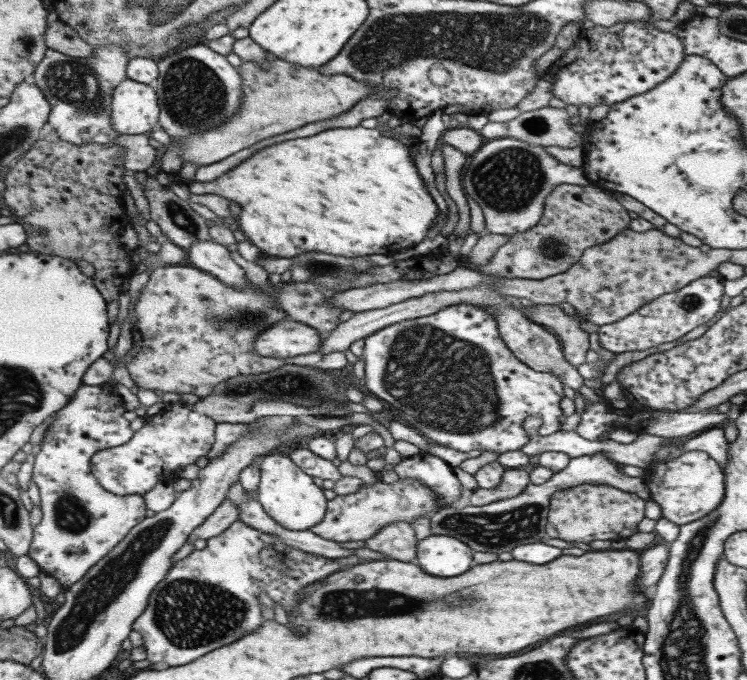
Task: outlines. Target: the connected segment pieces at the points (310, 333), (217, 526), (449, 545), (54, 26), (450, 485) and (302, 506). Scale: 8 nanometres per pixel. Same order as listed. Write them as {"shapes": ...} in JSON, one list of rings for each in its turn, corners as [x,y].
{"shapes":[[[[282,319],[262,331],[254,339],[254,352],[262,357],[282,358],[306,356],[318,352],[324,335],[308,324]]],[[[227,497],[218,508],[212,512],[208,519],[201,525],[198,525],[198,528],[194,528],[186,542],[194,544],[198,538],[208,540],[214,536],[218,536],[218,534],[224,532],[232,523],[238,520],[238,511],[239,508],[237,508],[237,504]]],[[[430,535],[418,542],[415,563],[432,576],[460,576],[473,566],[473,550],[462,540]]],[[[55,17],[50,18],[48,26],[44,36],[48,49],[78,58],[86,58],[94,54],[94,47],[82,40],[74,29],[61,24]]],[[[418,453],[402,459],[392,467],[398,474],[399,480],[410,478],[418,480],[434,492],[437,497],[437,508],[452,507],[462,498],[461,482],[458,480],[454,469],[448,462],[430,453]]],[[[266,455],[260,462],[260,484],[256,491],[257,502],[266,514],[288,530],[310,530],[320,524],[326,514],[327,503],[323,488],[318,487],[312,477],[305,473],[288,455]]]]}

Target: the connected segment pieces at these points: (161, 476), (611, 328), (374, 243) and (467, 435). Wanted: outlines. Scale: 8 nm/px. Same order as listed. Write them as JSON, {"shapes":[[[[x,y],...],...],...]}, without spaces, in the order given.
{"shapes":[[[[178,403],[164,407],[163,413],[146,415],[144,426],[134,432],[126,444],[104,448],[94,454],[91,472],[107,492],[117,496],[144,497],[158,482],[169,482],[179,471],[207,456],[215,444],[217,423],[209,416],[194,412],[188,405]]],[[[706,275],[696,279],[684,288],[644,303],[638,310],[616,322],[602,325],[597,333],[600,346],[604,350],[610,350],[619,355],[620,352],[648,350],[648,348],[664,344],[664,342],[678,340],[694,328],[706,324],[708,320],[712,320],[718,314],[724,292],[725,288],[721,277]]],[[[361,125],[324,130],[316,136],[268,146],[212,182],[193,181],[189,190],[192,194],[215,194],[235,200],[241,206],[236,226],[247,240],[260,248],[265,256],[289,259],[306,250],[346,258],[394,254],[422,242],[440,214],[434,198],[424,188],[410,150],[394,137],[386,138],[378,130],[368,130]]],[[[458,303],[446,308],[442,308],[438,312],[430,316],[422,316],[418,318],[410,318],[402,322],[396,322],[392,326],[386,326],[370,336],[364,338],[363,355],[366,363],[366,388],[372,394],[376,395],[378,399],[391,404],[396,410],[400,412],[400,420],[406,423],[412,429],[415,429],[419,434],[422,434],[431,443],[454,448],[460,452],[470,452],[470,450],[480,450],[488,452],[496,452],[502,454],[503,452],[510,452],[510,450],[520,450],[526,444],[529,444],[530,436],[526,434],[522,423],[527,416],[540,414],[544,423],[540,426],[540,436],[549,436],[554,432],[561,431],[563,423],[563,412],[560,409],[560,402],[564,398],[563,385],[559,382],[557,377],[546,372],[535,372],[529,368],[522,361],[518,360],[514,353],[506,346],[498,332],[498,323],[492,314],[478,310],[474,305]]]]}

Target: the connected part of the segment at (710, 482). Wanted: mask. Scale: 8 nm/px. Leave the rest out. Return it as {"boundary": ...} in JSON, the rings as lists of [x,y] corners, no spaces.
{"boundary":[[[682,452],[677,458],[651,461],[644,468],[644,479],[651,493],[651,500],[661,508],[662,517],[679,527],[706,516],[724,501],[726,488],[724,470],[706,452]]]}

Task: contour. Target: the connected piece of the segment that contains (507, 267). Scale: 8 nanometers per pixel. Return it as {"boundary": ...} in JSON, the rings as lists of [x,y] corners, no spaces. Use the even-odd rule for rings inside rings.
{"boundary":[[[558,184],[545,198],[542,218],[530,230],[512,235],[478,271],[509,279],[542,280],[566,272],[590,248],[614,238],[630,226],[628,210],[612,192],[594,184],[586,186]]]}

